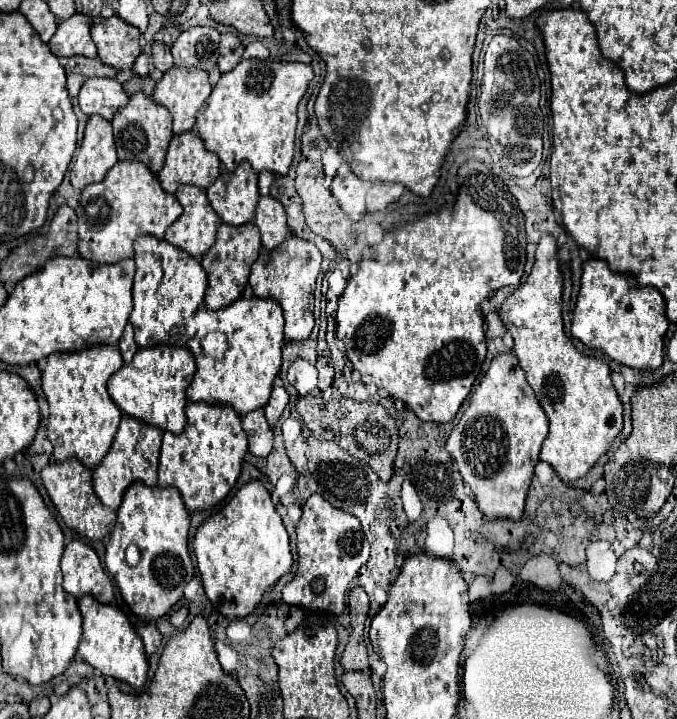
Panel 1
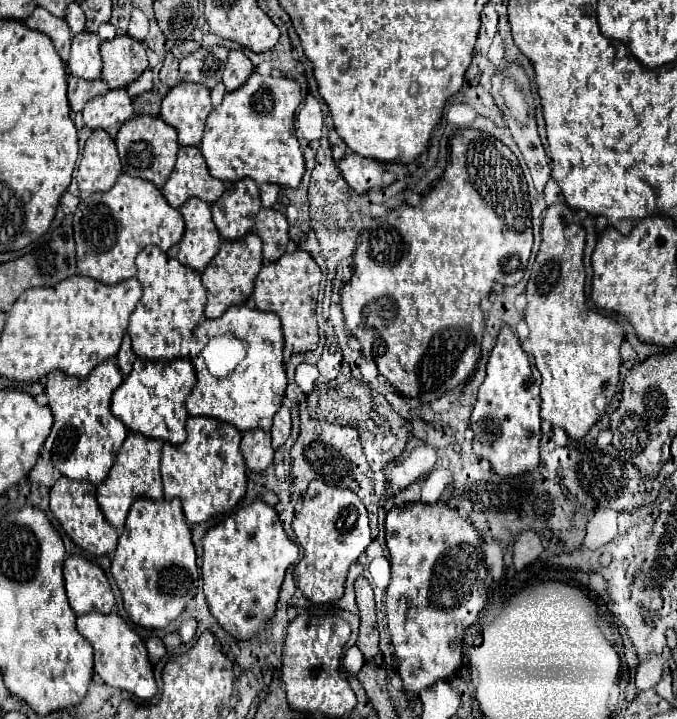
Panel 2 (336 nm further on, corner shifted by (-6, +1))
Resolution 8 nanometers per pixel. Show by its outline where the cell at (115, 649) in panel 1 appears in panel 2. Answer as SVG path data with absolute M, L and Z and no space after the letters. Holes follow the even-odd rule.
M91 611L77 617L77 629L93 645L95 673L103 679L105 685L125 689L137 695L139 699L151 699L157 695L157 685L153 679L147 647L141 641L141 637L119 615L103 615L103 613Z

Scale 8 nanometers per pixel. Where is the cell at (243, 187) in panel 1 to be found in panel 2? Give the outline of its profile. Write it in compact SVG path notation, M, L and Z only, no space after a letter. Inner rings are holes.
M245 177L233 183L213 205L213 221L225 239L239 239L253 229L253 219L261 209L259 185Z

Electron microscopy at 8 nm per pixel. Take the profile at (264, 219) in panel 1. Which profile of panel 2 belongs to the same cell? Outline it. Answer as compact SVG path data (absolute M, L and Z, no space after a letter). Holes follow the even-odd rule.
M261 209L255 217L255 229L263 241L263 257L267 261L279 259L289 241L285 215L275 209Z

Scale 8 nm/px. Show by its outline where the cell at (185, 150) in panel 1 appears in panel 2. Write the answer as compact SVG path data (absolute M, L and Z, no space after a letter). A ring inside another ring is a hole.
M179 147L177 163L161 193L171 207L181 207L189 197L199 197L205 203L215 203L223 195L223 181L209 175L207 163L199 147Z

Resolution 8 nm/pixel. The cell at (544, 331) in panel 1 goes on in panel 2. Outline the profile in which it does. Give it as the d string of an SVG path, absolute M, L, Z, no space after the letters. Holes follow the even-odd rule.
M559 201L553 203L553 205L549 205L547 211L545 211L545 217L543 217L543 241L541 241L541 249L539 249L537 259L535 259L535 263L533 263L531 277L529 277L527 291L525 291L525 297L527 297L525 323L527 323L527 327L529 327L529 337L521 343L525 353L533 353L533 357L535 357L535 367L539 369L539 373L541 373L541 377L543 377L543 383L541 383L541 401L543 401L543 403L541 403L541 419L547 421L547 423L551 423L551 427L561 427L561 429L567 433L567 437L573 439L573 441L583 439L583 437L587 435L587 431L589 431L589 429L591 429L591 427L593 427L593 425L595 425L595 423L605 415L607 407L609 407L611 401L613 401L613 399L609 399L609 391L615 389L615 395L617 395L617 385L619 385L619 365L621 365L619 347L621 347L623 337L625 337L625 329L623 329L617 321L613 321L613 319L609 319L609 317L603 317L603 315L599 315L599 313L587 309L587 303L585 303L585 291L583 291L583 287L585 287L585 269L583 269L583 261L581 261L581 259L583 259L583 247L585 247L585 231L583 231L581 225L577 225L577 223L573 221L573 213L571 213L571 209L569 209L565 203L559 203Z

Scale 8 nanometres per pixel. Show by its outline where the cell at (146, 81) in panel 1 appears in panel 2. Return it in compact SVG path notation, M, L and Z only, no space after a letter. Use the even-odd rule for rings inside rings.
M147 91L143 95L137 95L133 99L133 107L135 107L135 115L159 115L161 109L161 93L159 91Z

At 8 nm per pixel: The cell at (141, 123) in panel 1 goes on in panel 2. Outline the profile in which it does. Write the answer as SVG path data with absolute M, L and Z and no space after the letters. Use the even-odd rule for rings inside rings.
M137 115L133 119L129 119L127 123L123 123L123 127L119 129L117 137L117 151L123 163L123 173L131 175L131 177L143 177L147 181L151 181L157 189L161 189L165 185L165 181L169 179L173 167L175 167L175 155L179 149L179 141L177 141L177 131L167 125L161 117L151 117L151 115Z

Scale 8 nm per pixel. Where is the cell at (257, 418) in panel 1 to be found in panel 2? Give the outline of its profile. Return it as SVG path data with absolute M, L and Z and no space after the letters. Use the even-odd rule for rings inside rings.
M251 429L243 433L241 453L251 471L265 471L273 463L275 449L271 445L271 433L263 429Z

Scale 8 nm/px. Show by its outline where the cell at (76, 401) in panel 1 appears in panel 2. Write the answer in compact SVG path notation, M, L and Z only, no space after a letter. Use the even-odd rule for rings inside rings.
M115 359L103 361L85 379L71 377L63 371L51 371L47 375L45 391L55 423L45 439L45 451L65 477L83 479L93 485L99 485L107 477L107 471L111 469L111 463L127 437L127 427L111 413L111 395L121 383L123 375Z

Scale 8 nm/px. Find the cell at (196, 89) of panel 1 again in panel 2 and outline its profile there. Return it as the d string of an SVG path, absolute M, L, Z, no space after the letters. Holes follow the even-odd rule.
M181 81L165 95L161 103L161 119L177 129L181 145L197 147L201 143L205 119L211 109L207 87Z

